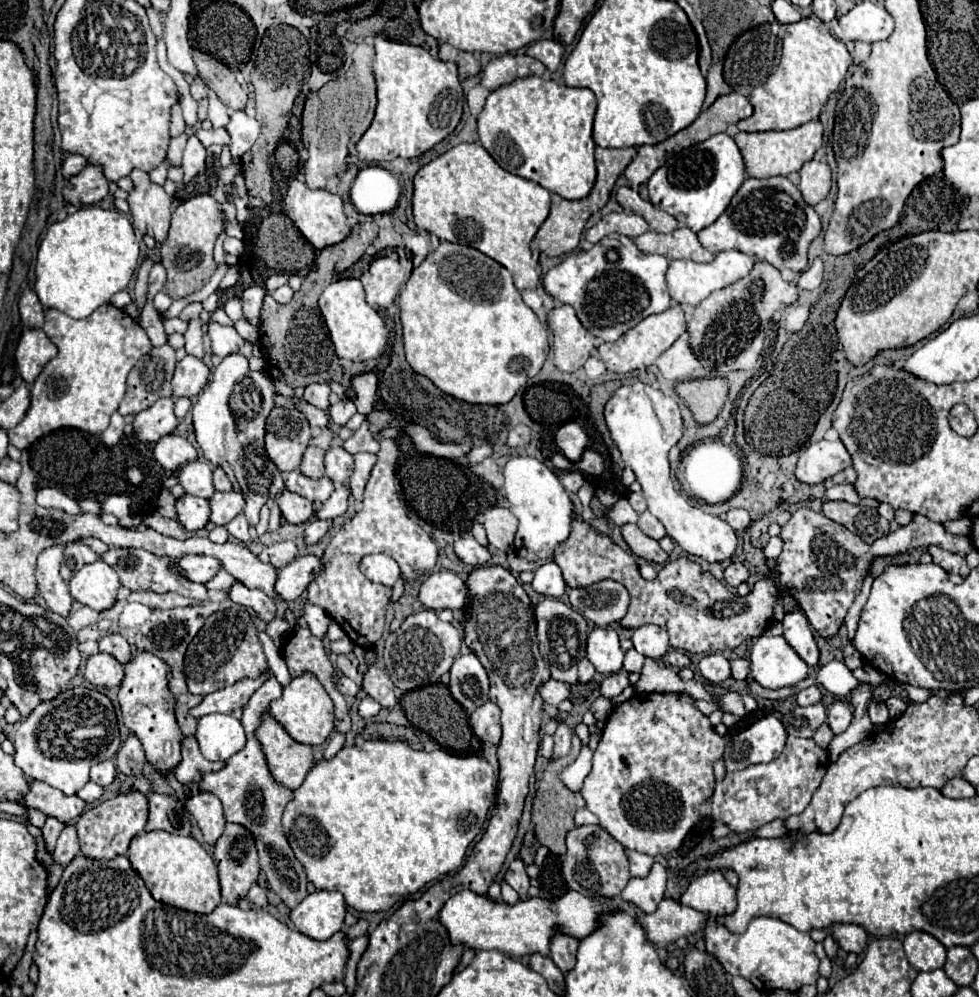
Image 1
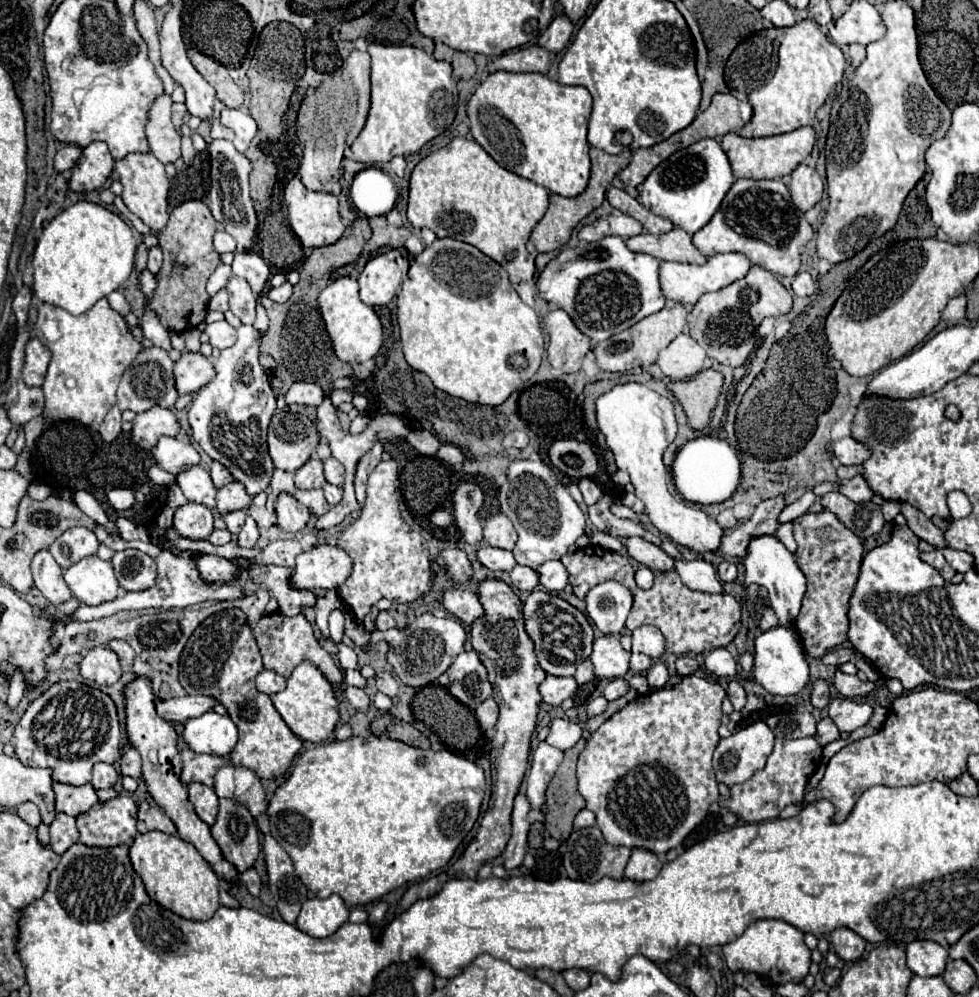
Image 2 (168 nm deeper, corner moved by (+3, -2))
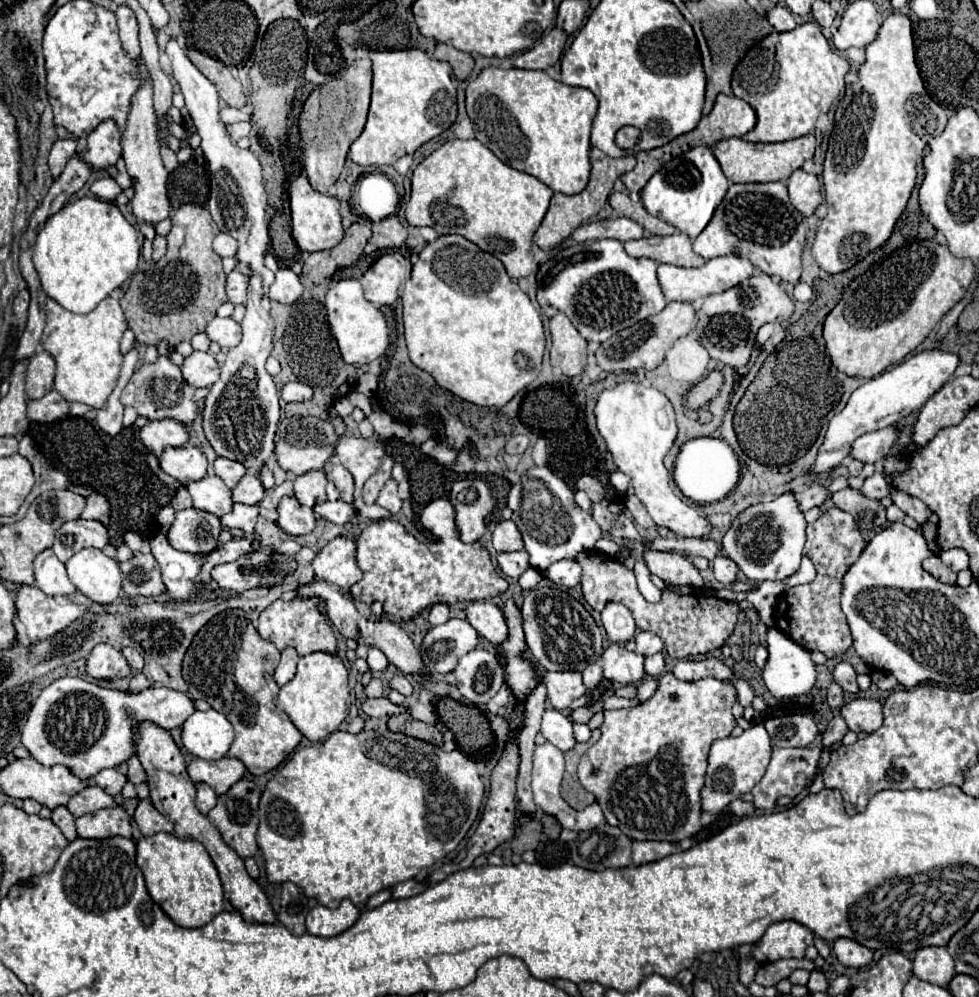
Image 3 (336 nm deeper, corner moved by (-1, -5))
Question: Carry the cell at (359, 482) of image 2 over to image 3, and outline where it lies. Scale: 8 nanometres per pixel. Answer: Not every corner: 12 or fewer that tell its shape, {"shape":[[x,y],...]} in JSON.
{"shape":[[385,457],[379,471],[363,485],[363,501],[375,503],[391,479],[393,459]]}

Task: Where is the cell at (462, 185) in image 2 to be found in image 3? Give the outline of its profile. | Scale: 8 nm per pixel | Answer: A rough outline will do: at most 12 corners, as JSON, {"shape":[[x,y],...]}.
{"shape":[[477,139],[415,167],[409,225],[531,273],[551,187]]}

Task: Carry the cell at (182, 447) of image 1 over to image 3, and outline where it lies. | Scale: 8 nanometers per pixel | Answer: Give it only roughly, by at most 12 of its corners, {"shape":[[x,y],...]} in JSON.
{"shape":[[191,445],[165,449],[159,465],[183,485],[207,475],[207,457]]}

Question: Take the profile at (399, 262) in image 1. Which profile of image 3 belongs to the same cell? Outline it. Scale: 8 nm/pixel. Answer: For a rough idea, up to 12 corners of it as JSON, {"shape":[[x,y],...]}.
{"shape":[[385,253],[361,277],[365,299],[393,305],[410,278],[412,264]]}

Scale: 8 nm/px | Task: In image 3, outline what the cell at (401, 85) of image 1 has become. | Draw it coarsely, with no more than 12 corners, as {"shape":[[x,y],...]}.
{"shape":[[370,51],[373,95],[349,157],[393,165],[457,117],[451,65]]}

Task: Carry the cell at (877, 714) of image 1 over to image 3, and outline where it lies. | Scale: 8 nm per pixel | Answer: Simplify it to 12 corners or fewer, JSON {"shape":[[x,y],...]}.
{"shape":[[853,699],[841,717],[855,733],[873,733],[883,723],[881,703]]}

